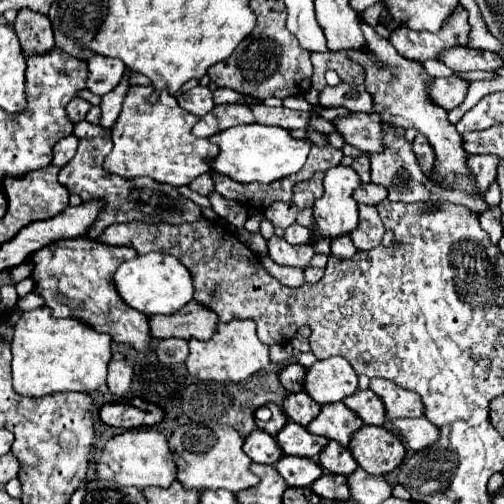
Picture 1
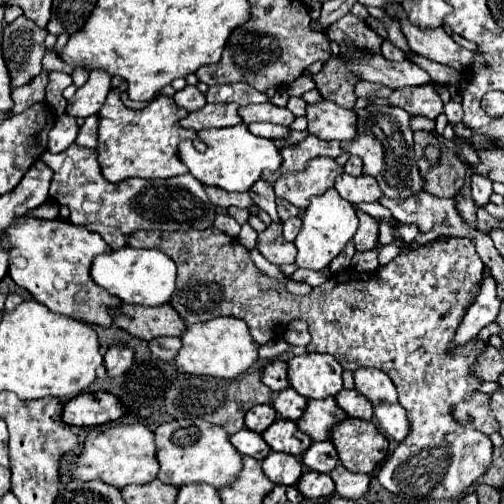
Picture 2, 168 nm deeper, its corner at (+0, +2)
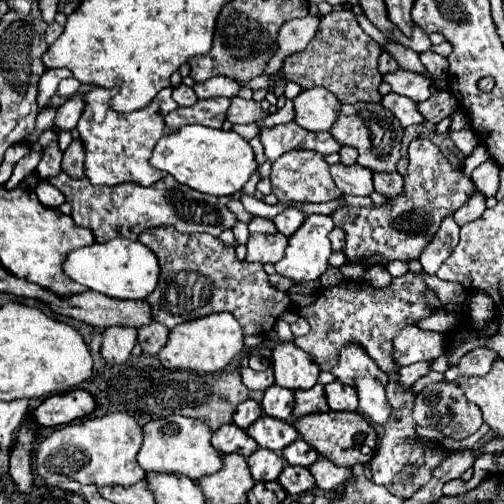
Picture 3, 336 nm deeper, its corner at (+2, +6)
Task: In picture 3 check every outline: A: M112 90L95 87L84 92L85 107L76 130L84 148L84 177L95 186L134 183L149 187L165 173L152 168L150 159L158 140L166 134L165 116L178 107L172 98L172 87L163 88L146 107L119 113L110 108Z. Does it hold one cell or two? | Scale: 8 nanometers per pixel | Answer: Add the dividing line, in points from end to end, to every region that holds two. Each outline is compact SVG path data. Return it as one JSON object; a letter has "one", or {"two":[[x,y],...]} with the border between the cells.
{"A":"one"}

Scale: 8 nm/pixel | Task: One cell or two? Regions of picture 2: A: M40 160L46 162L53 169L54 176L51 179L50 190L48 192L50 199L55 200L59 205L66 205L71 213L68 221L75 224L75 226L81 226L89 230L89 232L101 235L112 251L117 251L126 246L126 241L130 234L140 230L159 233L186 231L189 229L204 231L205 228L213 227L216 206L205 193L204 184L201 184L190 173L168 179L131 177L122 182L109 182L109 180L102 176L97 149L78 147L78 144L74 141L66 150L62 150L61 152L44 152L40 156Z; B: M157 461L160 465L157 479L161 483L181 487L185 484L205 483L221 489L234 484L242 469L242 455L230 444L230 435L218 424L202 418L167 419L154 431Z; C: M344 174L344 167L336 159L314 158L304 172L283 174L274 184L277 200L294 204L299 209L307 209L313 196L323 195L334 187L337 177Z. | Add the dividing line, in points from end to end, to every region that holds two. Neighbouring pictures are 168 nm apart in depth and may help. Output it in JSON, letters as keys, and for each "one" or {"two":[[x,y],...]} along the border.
{"A":"one","B":"one","C":"one"}

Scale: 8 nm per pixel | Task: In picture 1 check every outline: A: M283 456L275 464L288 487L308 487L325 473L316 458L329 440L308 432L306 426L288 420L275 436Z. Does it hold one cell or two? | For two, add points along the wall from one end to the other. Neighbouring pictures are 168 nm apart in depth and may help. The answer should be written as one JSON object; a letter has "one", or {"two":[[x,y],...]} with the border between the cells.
{"A":{"two":[[283,455],[301,455],[315,459]]}}

